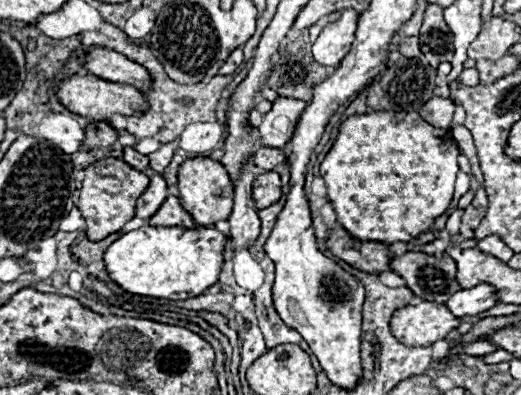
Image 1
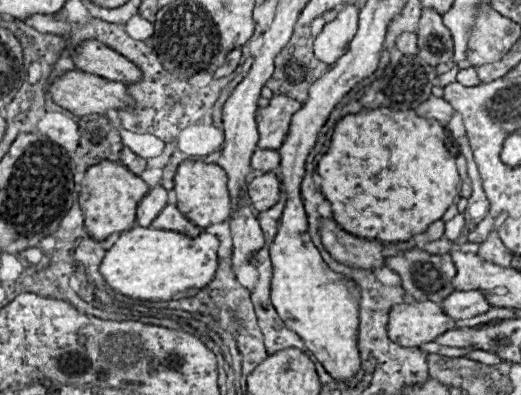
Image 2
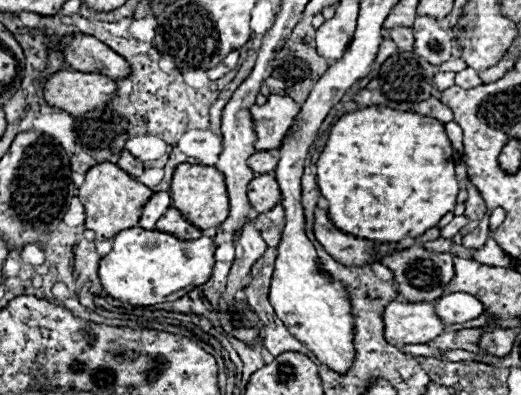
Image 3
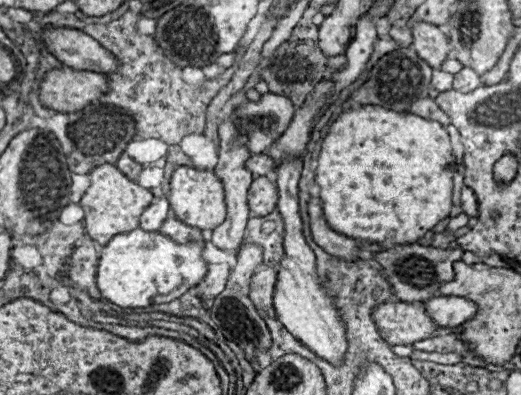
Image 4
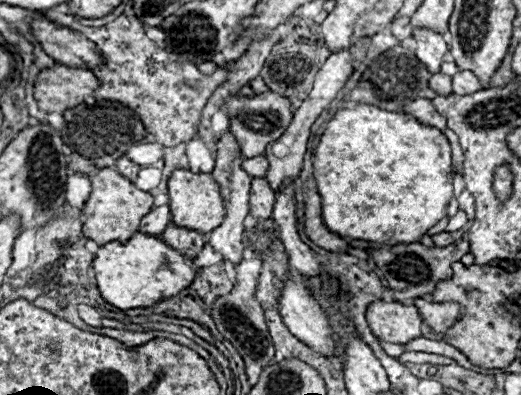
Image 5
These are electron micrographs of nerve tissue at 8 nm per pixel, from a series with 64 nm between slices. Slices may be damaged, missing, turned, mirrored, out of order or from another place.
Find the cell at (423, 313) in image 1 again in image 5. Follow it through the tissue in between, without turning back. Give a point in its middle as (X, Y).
(393, 322)

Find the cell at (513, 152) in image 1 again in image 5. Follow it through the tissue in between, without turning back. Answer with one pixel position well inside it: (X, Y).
(503, 180)

